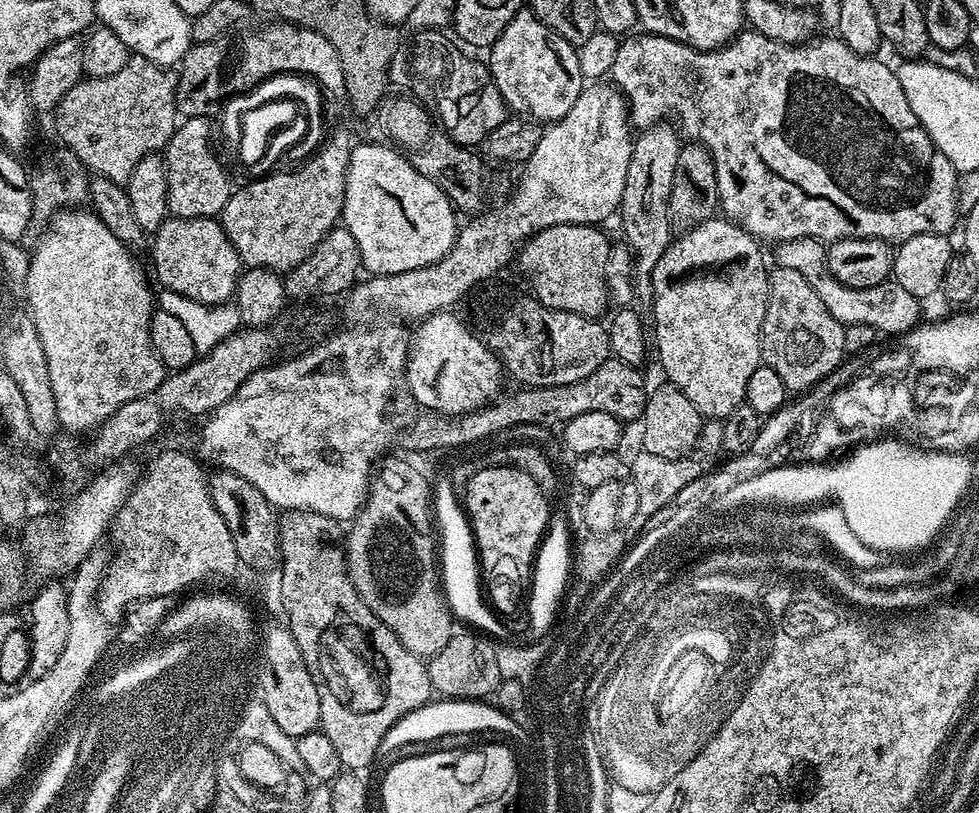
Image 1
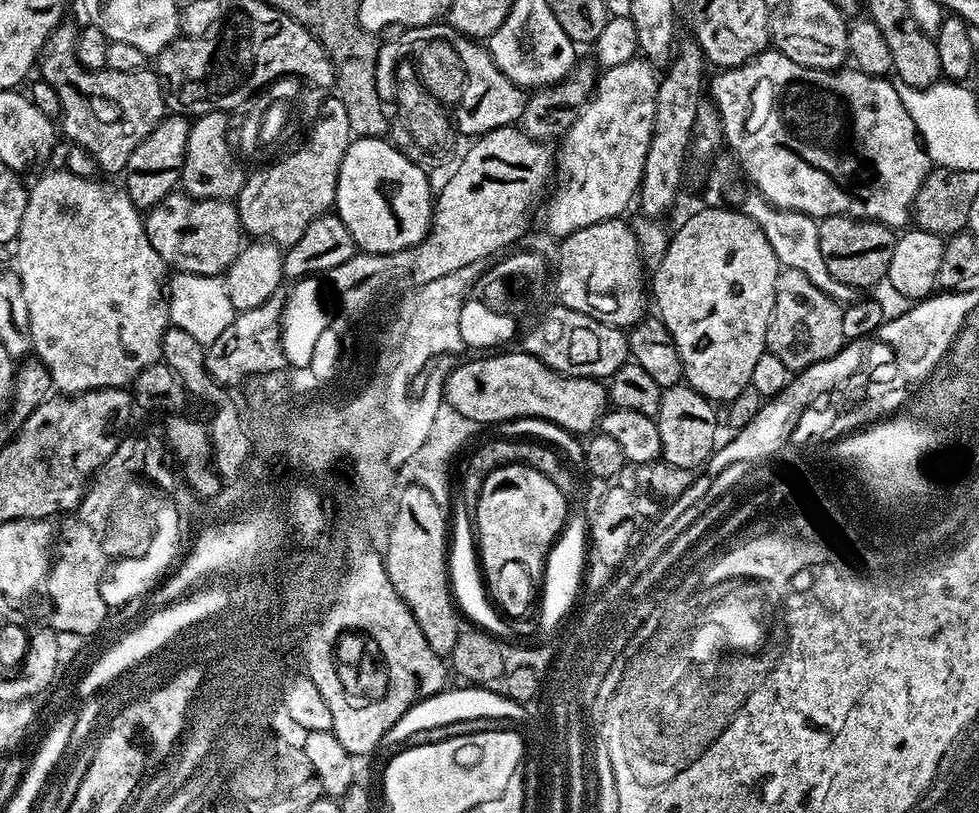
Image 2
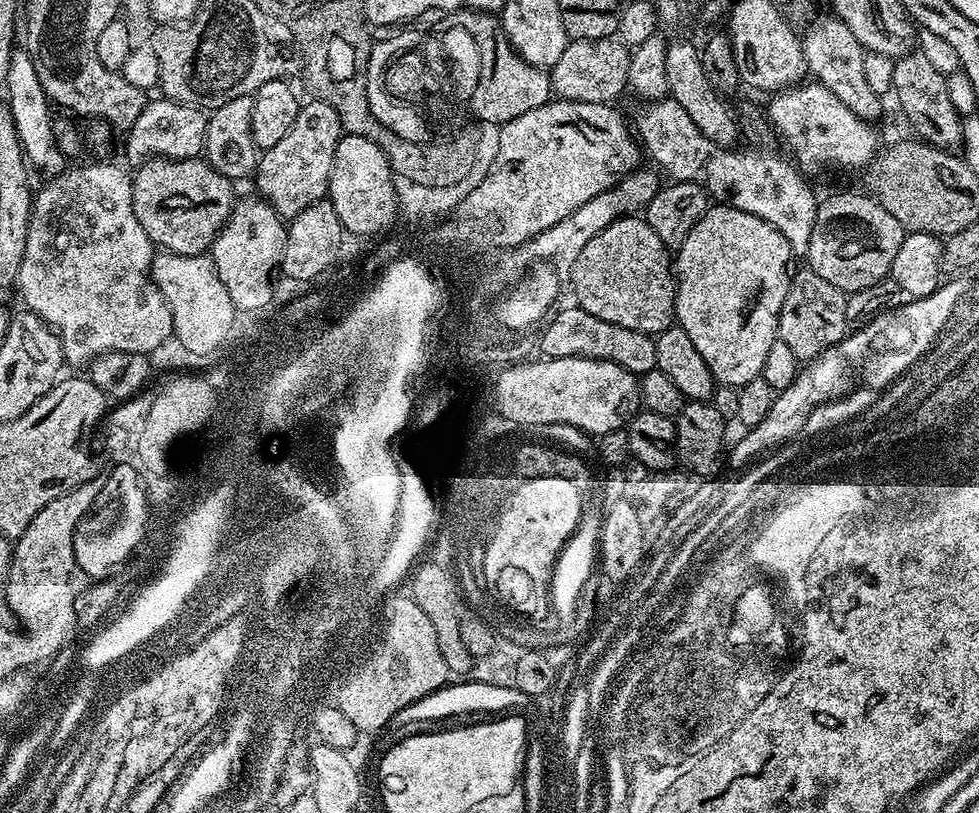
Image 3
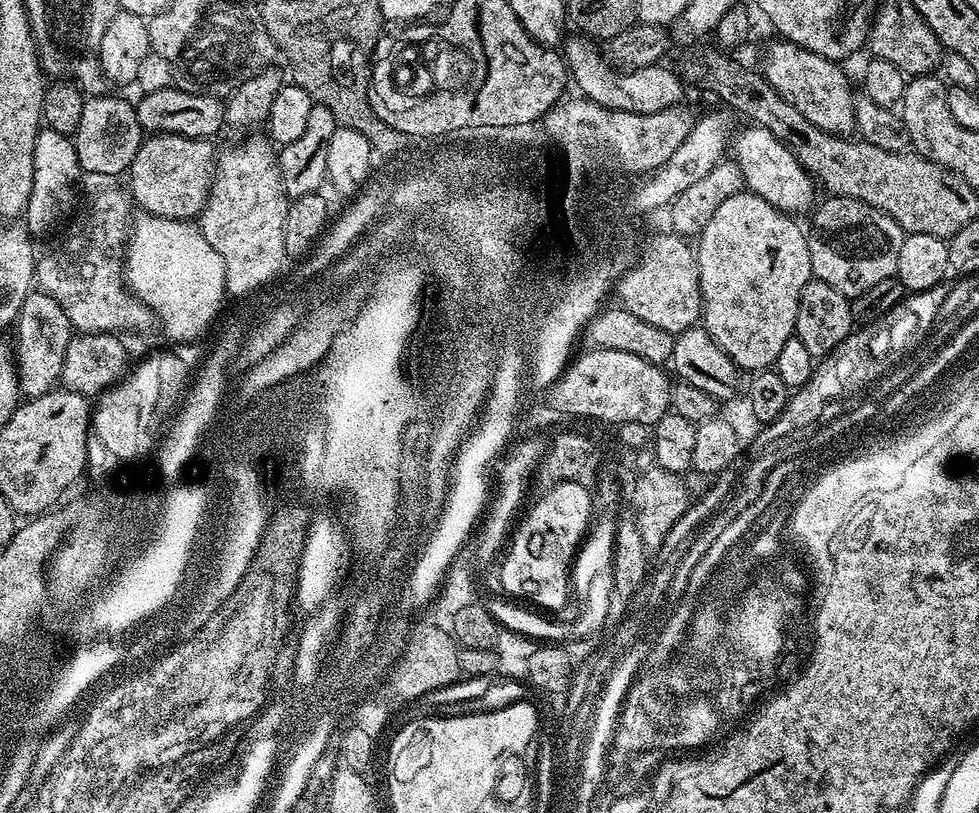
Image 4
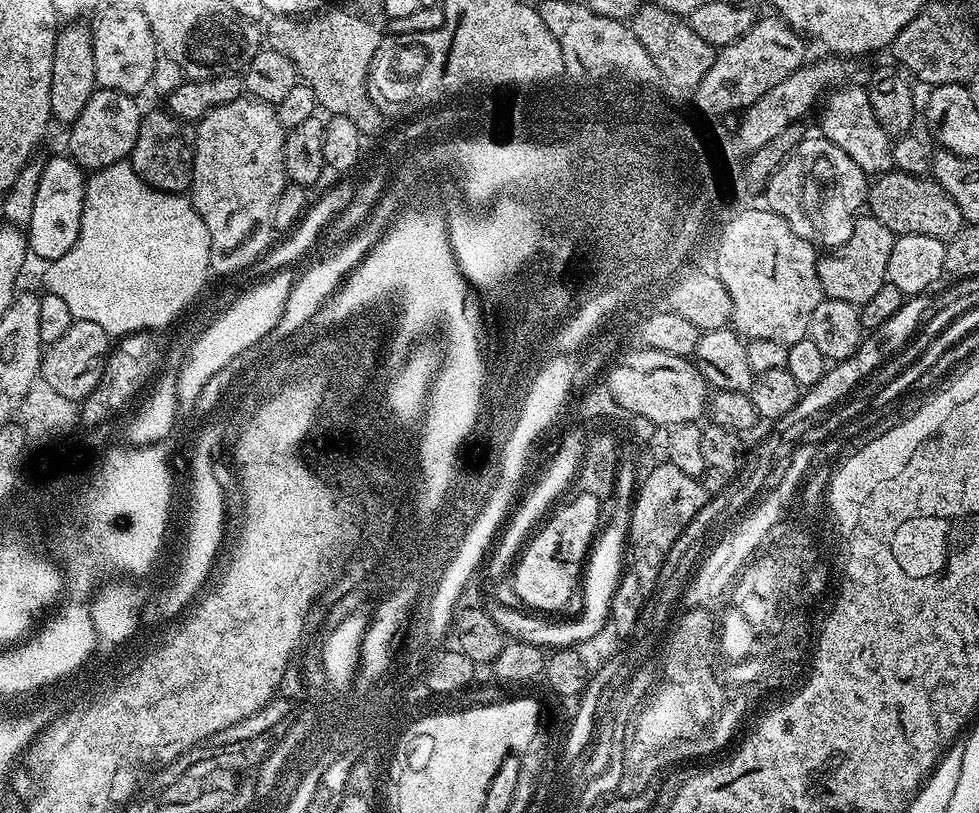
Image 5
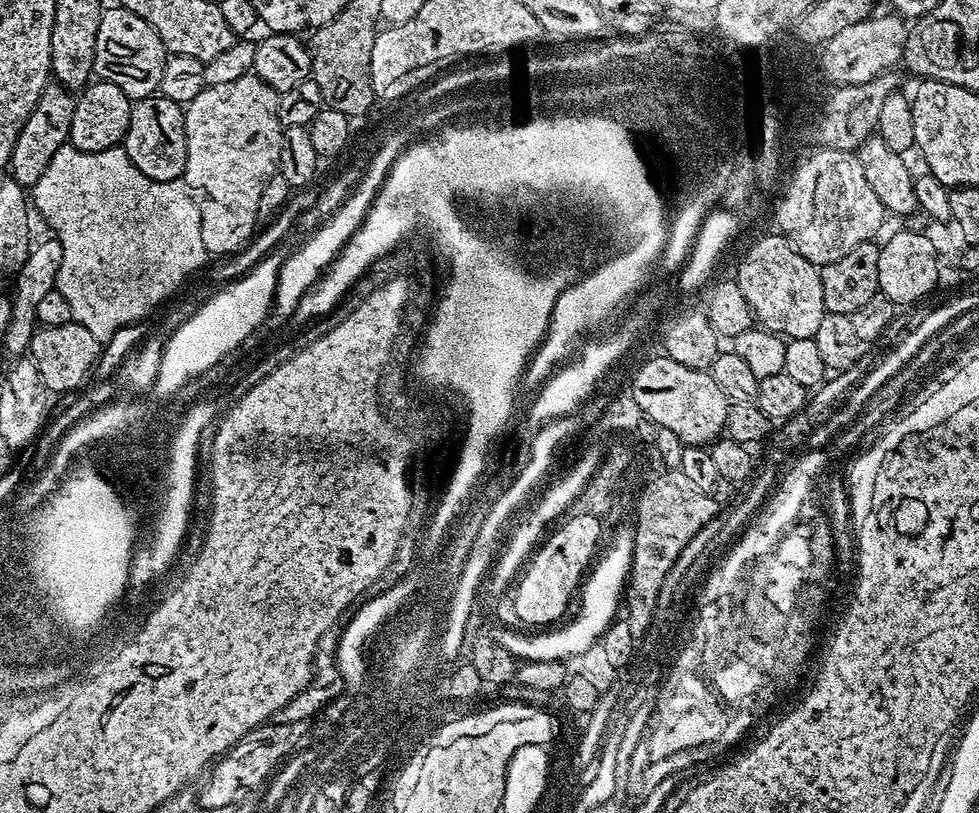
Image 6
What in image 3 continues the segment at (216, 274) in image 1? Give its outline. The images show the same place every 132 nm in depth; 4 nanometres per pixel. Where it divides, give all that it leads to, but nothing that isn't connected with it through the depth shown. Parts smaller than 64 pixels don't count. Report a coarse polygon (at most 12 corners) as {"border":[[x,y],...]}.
{"border":[[207,159],[149,160],[134,214],[157,249],[202,256],[238,193]]}

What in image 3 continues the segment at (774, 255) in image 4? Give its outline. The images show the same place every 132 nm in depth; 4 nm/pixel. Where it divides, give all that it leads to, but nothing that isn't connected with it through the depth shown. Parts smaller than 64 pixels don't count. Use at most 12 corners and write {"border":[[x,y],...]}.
{"border":[[712,206],[678,245],[675,323],[721,385],[763,373],[794,261]]}

